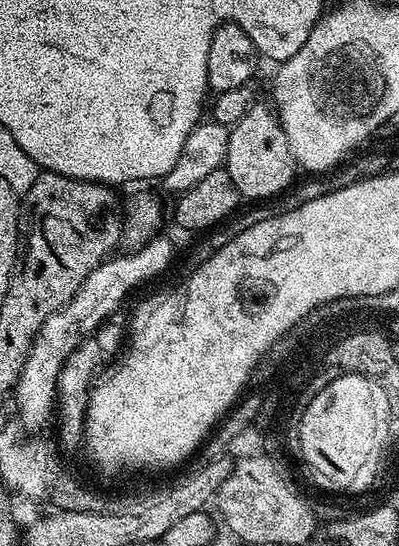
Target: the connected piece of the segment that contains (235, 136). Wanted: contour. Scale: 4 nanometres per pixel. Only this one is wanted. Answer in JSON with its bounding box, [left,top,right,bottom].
[222,103,298,199]

